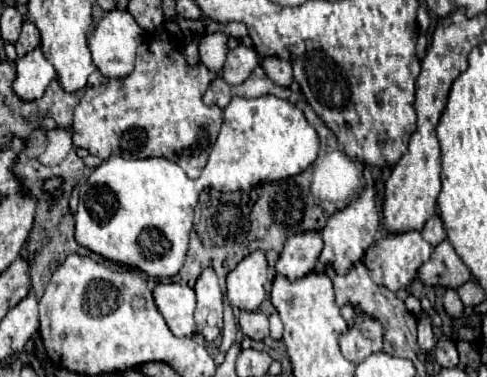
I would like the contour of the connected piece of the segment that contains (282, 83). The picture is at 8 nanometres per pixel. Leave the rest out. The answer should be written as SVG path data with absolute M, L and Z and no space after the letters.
M271 57L271 59L261 61L261 67L265 69L267 77L269 77L275 85L279 85L279 87L291 87L291 83L293 83L291 63L281 61L281 59L277 59L277 57Z

